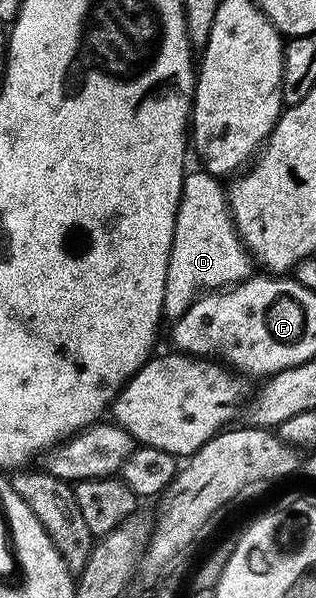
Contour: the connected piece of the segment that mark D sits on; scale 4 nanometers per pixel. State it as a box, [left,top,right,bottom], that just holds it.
[163,170,254,320]

